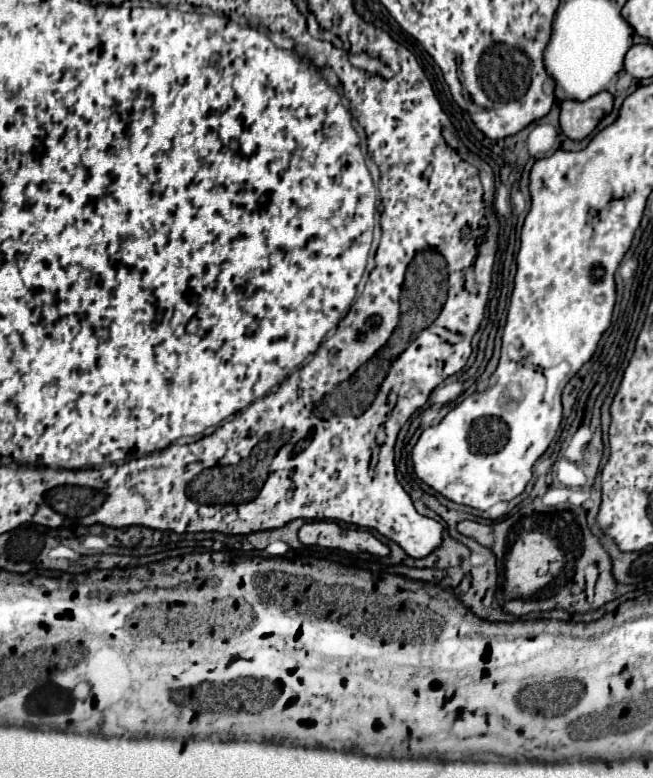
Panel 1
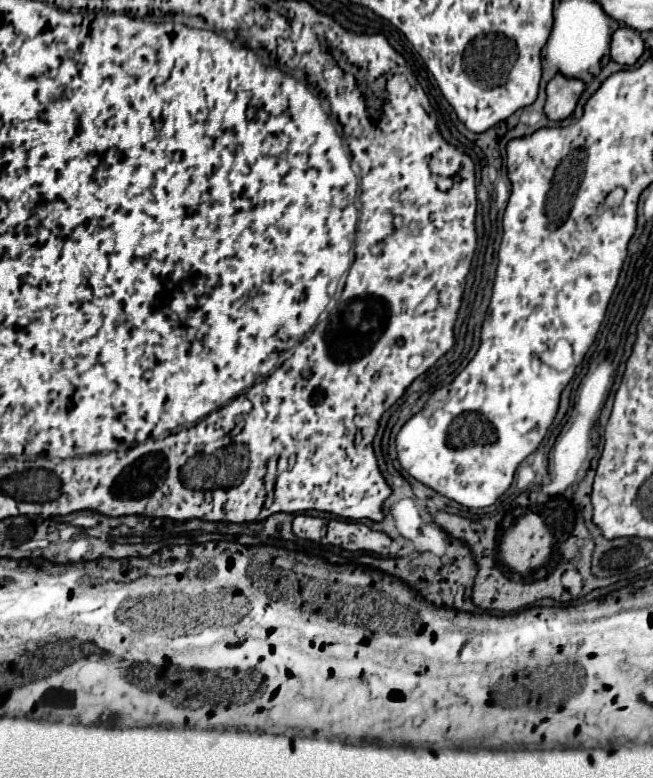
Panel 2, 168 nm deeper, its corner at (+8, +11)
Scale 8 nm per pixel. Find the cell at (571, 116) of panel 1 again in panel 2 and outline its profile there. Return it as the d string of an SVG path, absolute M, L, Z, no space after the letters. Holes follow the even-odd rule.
M557 74L549 84L547 84L547 102L545 102L545 116L549 120L565 120L569 118L575 108L577 100L585 92L585 82L581 80L571 80L561 74Z

